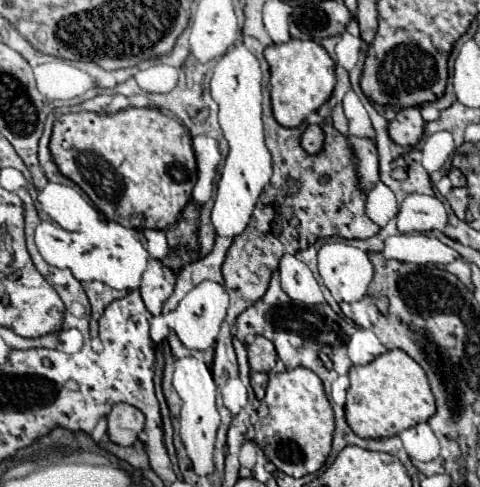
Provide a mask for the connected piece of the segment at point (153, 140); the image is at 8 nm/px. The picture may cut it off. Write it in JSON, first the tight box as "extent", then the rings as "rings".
{"extent":[50,109,196,229],"rings":[[[126,109],[114,115],[68,113],[56,119],[50,151],[62,175],[70,177],[92,199],[94,207],[114,223],[134,229],[168,229],[176,225],[196,185],[196,155],[188,129],[160,109]]]}

